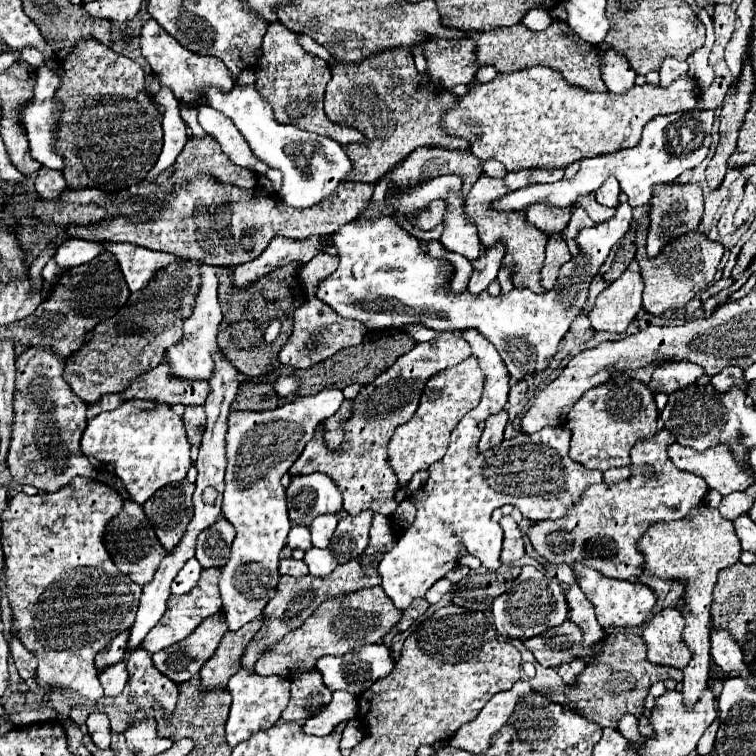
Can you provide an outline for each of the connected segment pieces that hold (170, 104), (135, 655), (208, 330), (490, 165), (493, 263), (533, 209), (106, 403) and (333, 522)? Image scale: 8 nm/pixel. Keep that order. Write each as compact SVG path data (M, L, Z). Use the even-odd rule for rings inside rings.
M164 87L164 89L160 89L156 101L158 101L158 105L166 107L164 109L164 147L162 147L162 153L160 153L156 165L154 165L156 171L150 171L146 177L148 181L154 181L154 177L158 177L166 167L170 167L188 141L186 139L186 123L180 117L178 99L174 97L174 93L170 93L170 89Z
M144 649L130 651L128 659L130 673L130 699L136 707L150 709L156 701L166 713L172 713L178 701L178 685L164 677L150 659L150 653Z
M202 265L200 275L202 275L202 285L200 285L200 293L196 297L194 313L184 323L184 339L166 351L166 359L168 359L170 367L174 371L178 371L178 377L182 377L182 379L210 379L212 371L214 371L212 353L218 349L216 335L218 335L218 325L222 321L222 311L218 307L218 277L216 277L212 265Z
M482 161L482 169L484 169L484 173L486 175L490 175L490 177L504 177L508 171L506 171L506 167L502 167L498 161Z
M500 241L498 245L490 247L490 249L484 249L478 257L478 261L470 261L472 263L472 277L470 277L470 283L468 283L468 291L470 293L480 293L484 291L498 275L500 271L500 265L502 265L502 257L504 257L504 247Z
M530 205L526 209L526 217L532 225L536 225L544 233L560 233L570 221L572 209L558 209L554 205Z
M114 393L114 395L104 395L100 401L88 405L88 419L94 419L96 415L100 415L100 413L104 413L104 411L112 411L112 409L120 407L122 403L124 403L124 399L122 399L120 393L118 393L118 395L116 395L116 393Z
M324 513L322 517L316 517L316 519L310 523L312 545L314 545L314 547L320 547L320 549L328 547L330 537L332 537L332 533L336 531L336 525L338 525L338 515Z

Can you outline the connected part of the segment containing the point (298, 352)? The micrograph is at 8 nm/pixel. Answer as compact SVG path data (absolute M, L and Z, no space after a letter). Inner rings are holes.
M308 297L308 301L294 313L294 331L290 335L290 341L280 349L278 361L284 367L307 369L332 357L344 347L358 345L362 341L364 333L366 333L366 327L360 321L344 319L334 309L330 309L326 303L322 303L320 299Z

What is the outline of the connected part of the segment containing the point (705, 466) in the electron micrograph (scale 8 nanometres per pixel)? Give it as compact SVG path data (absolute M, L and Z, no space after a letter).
M674 443L670 445L668 455L678 469L700 475L708 483L708 487L716 489L720 495L728 495L732 491L746 491L754 483L748 457L746 465L738 465L728 445L716 445L700 453L696 449Z

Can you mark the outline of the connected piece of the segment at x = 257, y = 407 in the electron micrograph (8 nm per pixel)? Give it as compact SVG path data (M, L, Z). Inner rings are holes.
M244 381L238 389L238 397L232 403L232 409L240 411L268 411L278 407L278 395L274 393L272 383Z

